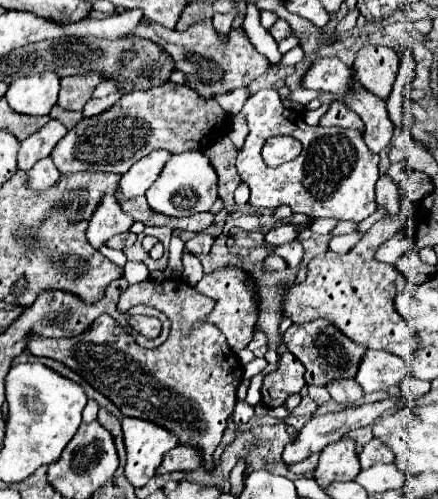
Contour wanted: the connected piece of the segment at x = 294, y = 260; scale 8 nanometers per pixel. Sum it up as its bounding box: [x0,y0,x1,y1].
[276,242,304,268]

